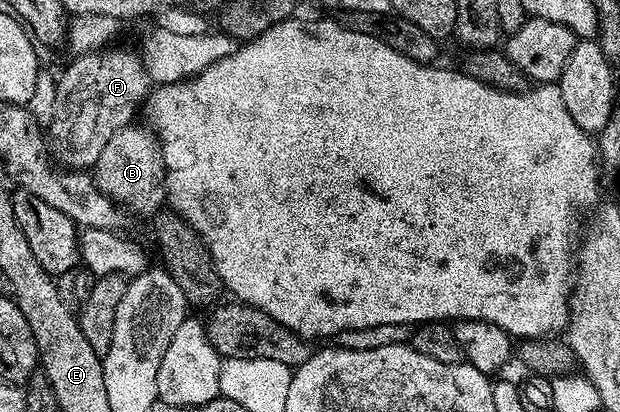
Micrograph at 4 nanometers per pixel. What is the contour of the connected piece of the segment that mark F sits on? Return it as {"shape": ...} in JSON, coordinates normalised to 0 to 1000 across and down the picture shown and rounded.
{"shape":[[[176,109],[158,124],[137,124],[124,131],[123,146],[103,175],[95,175],[90,197],[94,216],[90,272],[84,296],[76,301],[74,318],[81,330],[81,357],[89,383],[105,408],[153,408],[165,362],[171,362],[171,342],[177,342],[177,333],[184,333],[190,313],[208,306],[218,291],[213,286],[223,279],[223,262],[239,235],[242,189],[239,172],[232,165],[231,141],[221,126],[218,133],[213,124],[198,124],[197,117],[187,112]]]}

